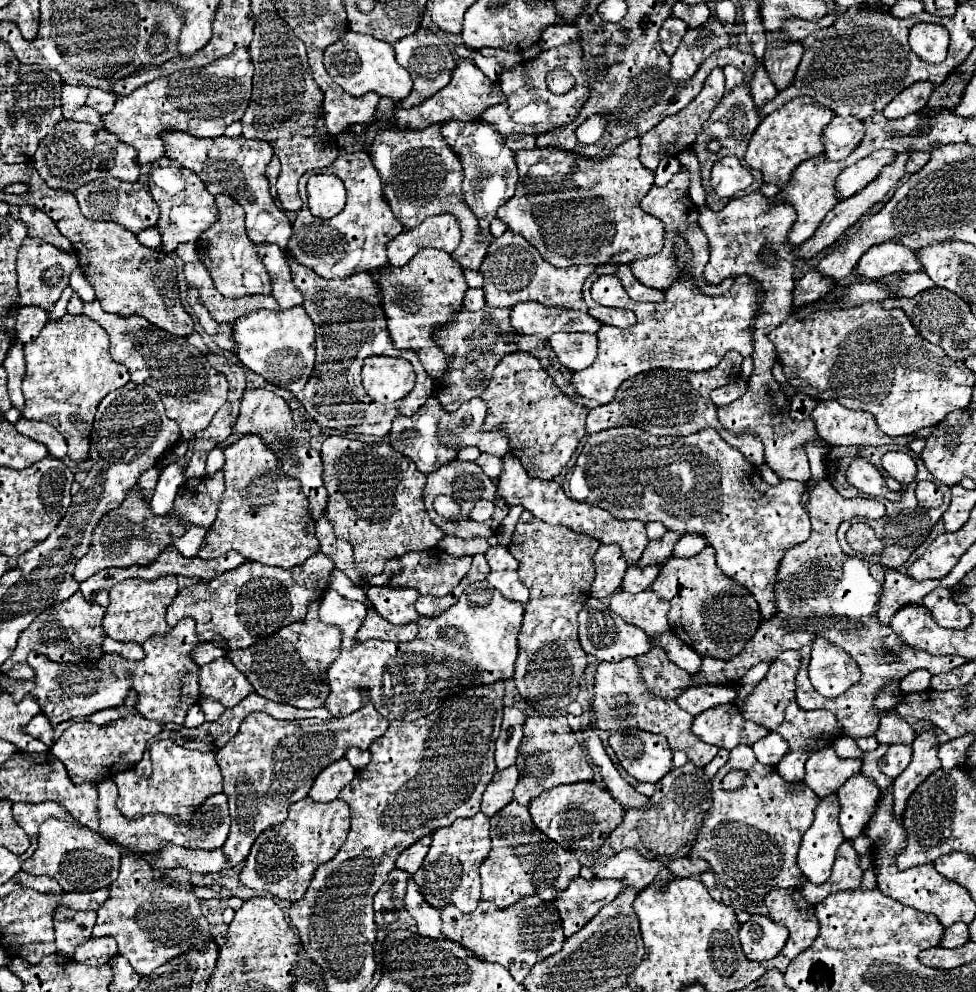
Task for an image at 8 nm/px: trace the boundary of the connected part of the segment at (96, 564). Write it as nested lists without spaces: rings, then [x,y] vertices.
[[[131,490],[127,494],[125,502],[119,508],[109,510],[107,516],[103,516],[99,520],[99,524],[95,526],[89,552],[85,554],[85,558],[77,560],[73,578],[77,582],[81,582],[105,568],[147,566],[159,556],[159,552],[163,552],[163,548],[167,548],[171,544],[171,536],[183,536],[183,534],[185,534],[185,526],[181,520],[177,520],[175,516],[169,516],[169,514],[165,514],[165,516],[151,514],[147,500],[139,492]]]

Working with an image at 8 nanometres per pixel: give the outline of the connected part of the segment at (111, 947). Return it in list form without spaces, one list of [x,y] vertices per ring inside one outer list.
[[[101,936],[101,938],[87,938],[83,944],[77,946],[73,960],[79,960],[81,964],[99,966],[111,962],[111,958],[117,956],[117,942],[113,936]]]

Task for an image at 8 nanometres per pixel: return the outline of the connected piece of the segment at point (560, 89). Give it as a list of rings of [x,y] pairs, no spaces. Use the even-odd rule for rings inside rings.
[[[557,68],[547,74],[547,88],[553,94],[565,94],[569,90],[569,72],[563,68]]]

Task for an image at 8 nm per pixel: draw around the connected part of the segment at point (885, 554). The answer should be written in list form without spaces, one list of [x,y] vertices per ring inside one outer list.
[[[923,464],[917,466],[917,476],[915,476],[915,480],[909,482],[909,484],[897,482],[897,480],[891,478],[883,468],[881,468],[881,474],[883,474],[883,478],[887,480],[887,488],[899,490],[901,500],[897,500],[897,502],[893,504],[893,502],[889,502],[889,500],[885,500],[885,498],[879,498],[879,500],[883,500],[883,504],[885,504],[885,508],[887,508],[885,516],[879,518],[879,520],[863,520],[865,524],[869,524],[869,526],[873,528],[873,532],[875,532],[875,534],[879,536],[879,540],[883,542],[883,552],[881,552],[879,556],[867,556],[867,560],[881,562],[881,564],[885,564],[887,568],[899,568],[901,564],[907,562],[907,558],[911,556],[911,552],[913,552],[917,546],[923,544],[923,540],[929,536],[929,532],[931,532],[931,528],[935,526],[935,522],[937,522],[937,520],[941,518],[941,514],[947,510],[949,500],[951,500],[951,492],[949,492],[949,486],[937,484],[939,490],[943,492],[943,504],[941,504],[939,508],[923,508],[923,506],[919,506],[919,502],[917,502],[917,498],[915,498],[915,486],[917,486],[919,480],[933,480],[931,472],[927,472],[927,468],[925,468]]]

